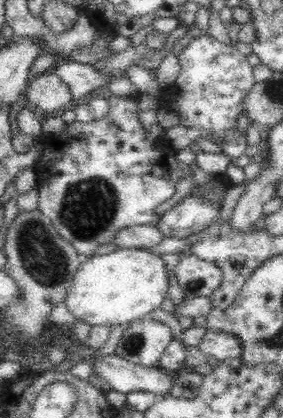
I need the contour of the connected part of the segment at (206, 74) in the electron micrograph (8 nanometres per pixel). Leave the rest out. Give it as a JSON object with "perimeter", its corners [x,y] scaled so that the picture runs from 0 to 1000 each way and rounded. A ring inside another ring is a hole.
{"perimeter":[[[710,86],[710,91],[696,91],[696,96],[678,96],[668,110],[654,115],[640,127],[629,129],[629,144],[636,148],[636,163],[633,163],[633,177],[625,177],[622,196],[615,201],[604,201],[580,211],[583,222],[576,230],[583,230],[587,242],[601,246],[601,254],[594,254],[597,261],[604,261],[608,268],[618,268],[618,273],[629,278],[633,297],[640,301],[654,301],[654,306],[700,306],[703,311],[721,311],[724,316],[735,316],[739,321],[749,321],[760,330],[770,330],[763,335],[763,344],[770,344],[777,354],[777,366],[788,373],[802,373],[809,378],[813,388],[823,390],[823,383],[834,378],[845,378],[845,373],[859,373],[866,368],[866,359],[873,359],[873,349],[880,344],[873,342],[873,318],[845,313],[837,309],[837,282],[845,282],[845,273],[852,273],[852,249],[859,249],[859,234],[873,230],[887,220],[890,206],[905,199],[901,184],[894,184],[894,158],[880,151],[873,144],[873,132],[852,129],[823,105],[802,108],[788,105],[788,100],[774,100],[774,96],[760,96],[760,91],[746,86]]]}

